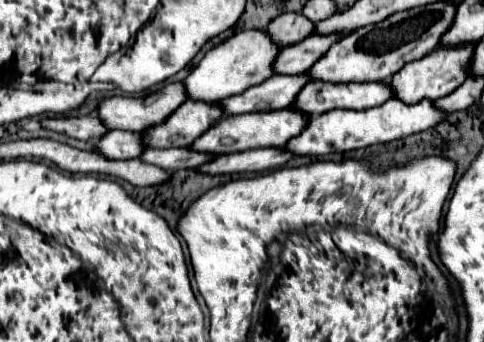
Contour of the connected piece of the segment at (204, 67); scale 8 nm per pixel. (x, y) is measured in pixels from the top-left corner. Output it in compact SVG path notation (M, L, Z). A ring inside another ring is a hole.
M245 30L237 32L229 40L221 42L219 46L211 48L203 60L197 64L197 68L185 78L185 94L189 100L201 100L201 102L217 102L227 96L241 94L243 90L261 84L269 76L273 76L273 60L279 54L279 46L273 44L267 36L267 32L261 30Z

